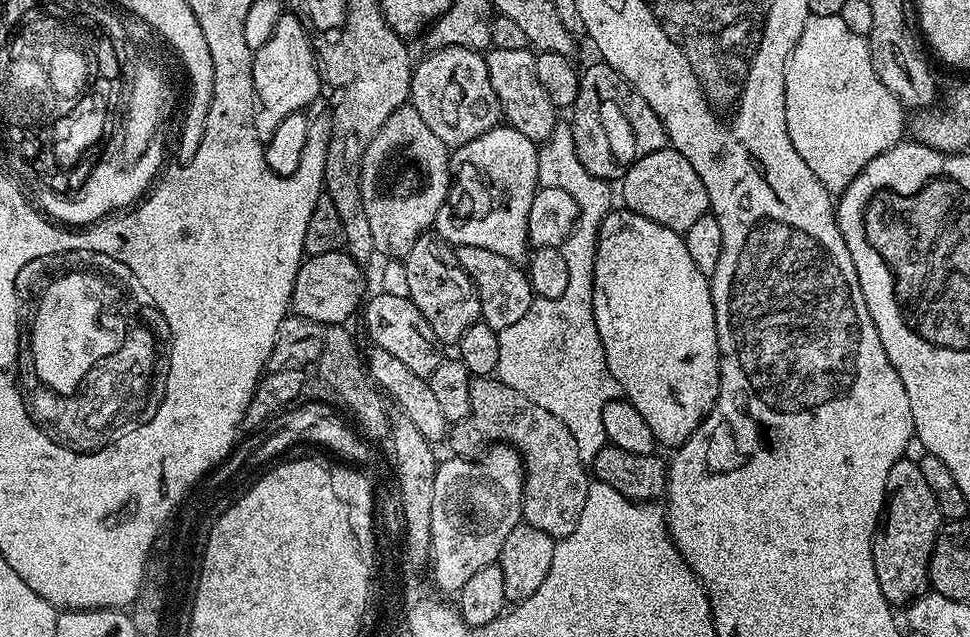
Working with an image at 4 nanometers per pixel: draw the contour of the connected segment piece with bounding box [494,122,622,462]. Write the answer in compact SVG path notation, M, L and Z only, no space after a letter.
M560 122L547 140L541 143L539 147L539 185L543 188L560 189L566 191L574 198L580 207L578 217L578 226L573 228L572 232L564 239L564 243L560 245L559 250L562 258L566 258L566 270L570 270L570 282L566 282L566 291L560 298L536 298L533 299L530 310L526 310L526 314L522 314L522 318L518 318L518 322L514 322L514 326L506 326L500 331L498 338L498 366L496 367L495 379L501 380L506 386L511 386L514 390L518 390L518 394L526 394L526 398L530 398L530 402L538 402L538 406L542 406L542 410L550 410L550 414L554 414L554 418L558 418L558 422L562 422L562 426L566 426L566 430L570 430L570 434L574 434L574 442L578 442L578 454L581 461L590 462L598 454L598 450L602 450L605 446L604 431L602 430L602 410L606 406L606 402L621 399L622 393L620 383L614 378L614 374L610 374L610 366L606 362L606 350L602 346L602 338L598 334L598 322L594 322L594 306L592 305L592 291L594 290L594 258L596 257L596 247L598 246L598 234L600 227L609 212L613 209L612 196L614 200L614 190L609 181L600 179L597 176L589 174L589 171L583 166L581 159L578 158L577 148L574 146L574 138L571 125Z

